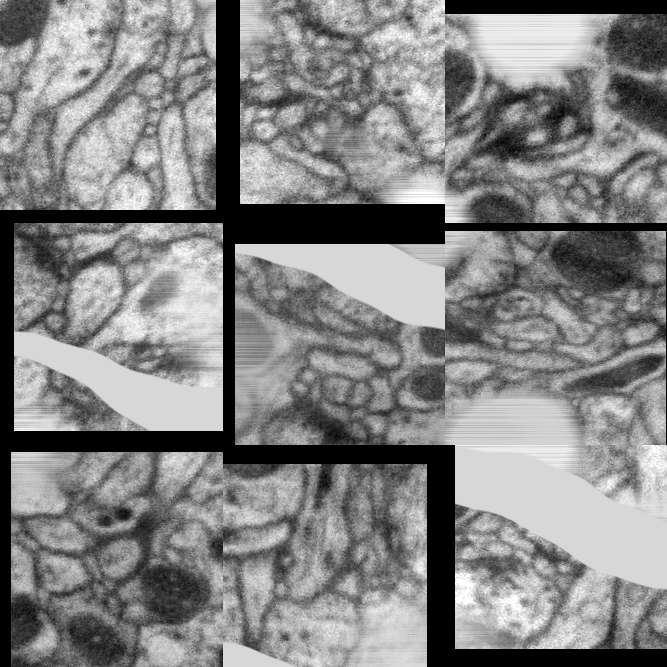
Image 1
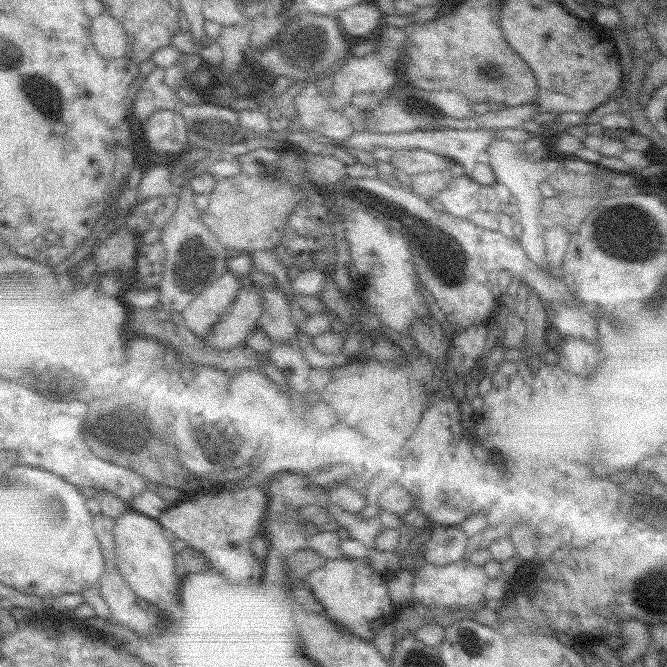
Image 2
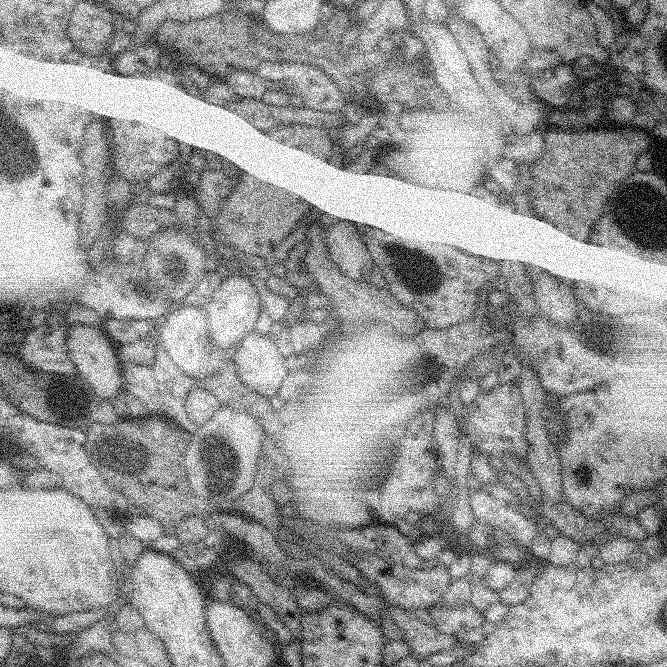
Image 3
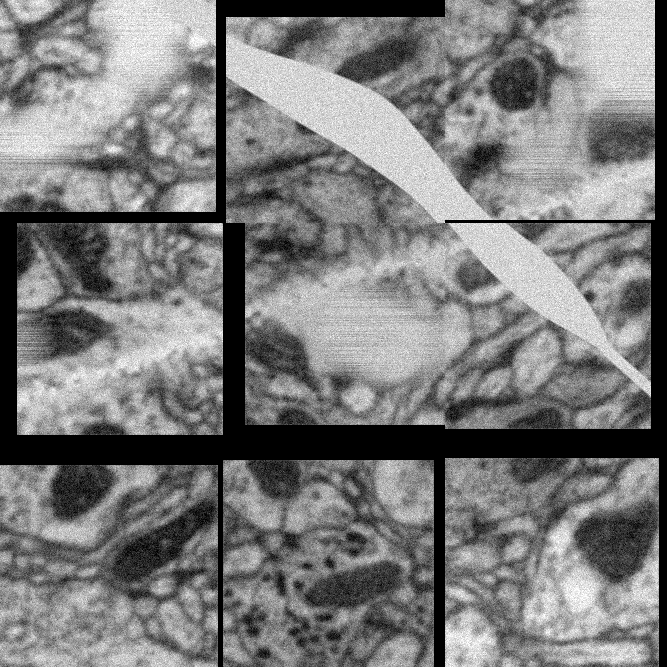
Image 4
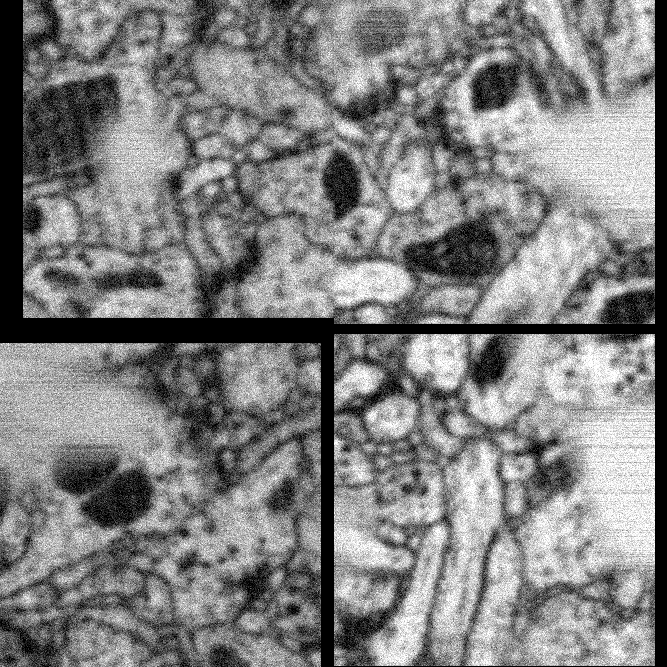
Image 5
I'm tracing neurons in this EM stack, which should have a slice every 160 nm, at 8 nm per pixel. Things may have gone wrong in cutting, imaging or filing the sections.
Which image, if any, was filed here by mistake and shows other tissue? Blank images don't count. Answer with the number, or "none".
none

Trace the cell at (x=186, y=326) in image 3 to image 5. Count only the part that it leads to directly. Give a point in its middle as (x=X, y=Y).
(x=437, y=355)

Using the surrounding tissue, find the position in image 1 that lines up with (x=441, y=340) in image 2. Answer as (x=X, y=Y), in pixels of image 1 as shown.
(x=32, y=81)

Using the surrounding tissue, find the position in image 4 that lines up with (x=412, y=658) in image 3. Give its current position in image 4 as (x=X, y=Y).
(x=239, y=660)

